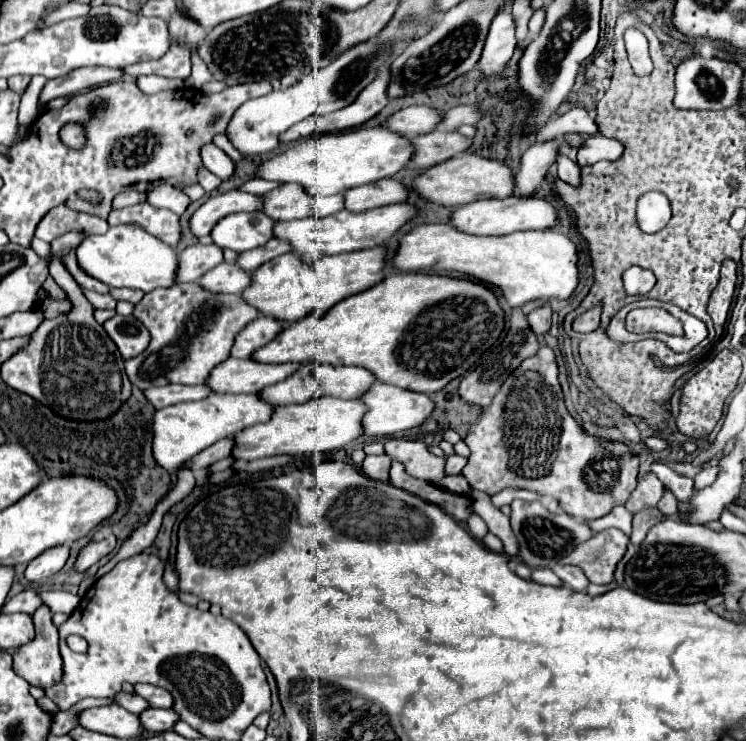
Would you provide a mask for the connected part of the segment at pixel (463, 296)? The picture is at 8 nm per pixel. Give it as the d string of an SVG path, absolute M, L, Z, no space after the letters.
M423 272L393 274L365 292L341 300L327 314L313 312L307 318L291 324L275 340L259 348L253 354L253 360L263 364L309 362L309 360L321 360L335 366L353 364L371 370L379 382L393 384L413 392L433 394L445 388L451 380L459 378L471 366L475 366L481 354L495 344L495 340L501 336L503 330L505 330L505 312L499 306L497 296L487 286L465 278L451 278L439 274L437 276Z

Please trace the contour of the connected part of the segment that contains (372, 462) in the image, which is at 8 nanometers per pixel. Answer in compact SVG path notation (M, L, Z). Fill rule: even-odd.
M387 454L383 456L367 456L361 464L363 472L373 478L373 480L389 480L389 468L391 468L391 458Z

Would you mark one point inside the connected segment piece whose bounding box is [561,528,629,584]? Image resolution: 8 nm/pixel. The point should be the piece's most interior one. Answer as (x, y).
(599, 557)

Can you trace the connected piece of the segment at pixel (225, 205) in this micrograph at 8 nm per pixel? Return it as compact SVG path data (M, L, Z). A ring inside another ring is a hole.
M231 190L225 194L217 194L209 198L193 216L191 216L191 232L201 238L207 236L215 222L221 218L235 214L235 212L261 212L261 198L259 194L249 194L243 190Z

